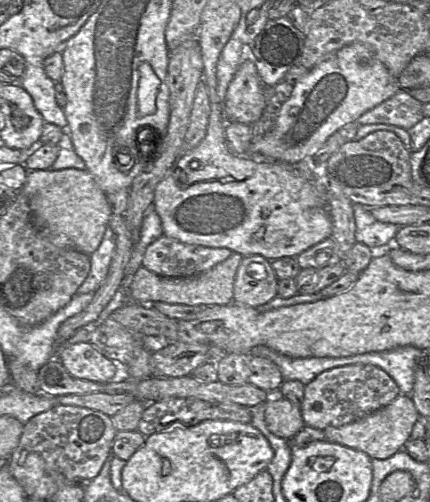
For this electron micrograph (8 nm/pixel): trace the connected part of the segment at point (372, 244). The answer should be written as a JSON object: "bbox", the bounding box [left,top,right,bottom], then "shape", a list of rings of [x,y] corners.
{"bbox":[354,204,399,252],"shape":[[[354,204],[356,223],[355,239],[371,249],[383,252],[393,244],[399,226],[380,222],[373,217],[370,209],[361,204]]]}

